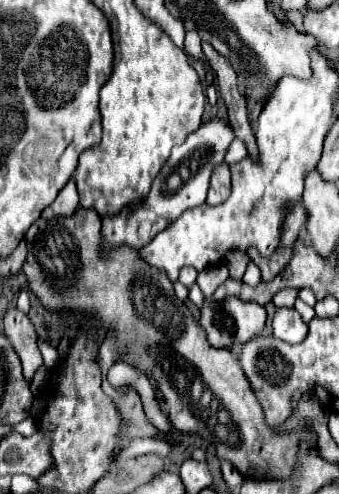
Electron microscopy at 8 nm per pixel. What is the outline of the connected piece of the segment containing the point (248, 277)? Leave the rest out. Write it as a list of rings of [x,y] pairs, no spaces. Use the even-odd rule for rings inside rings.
[[[249,262],[249,266],[247,266],[247,270],[243,274],[243,282],[249,286],[257,286],[261,282],[261,272],[253,262]]]

